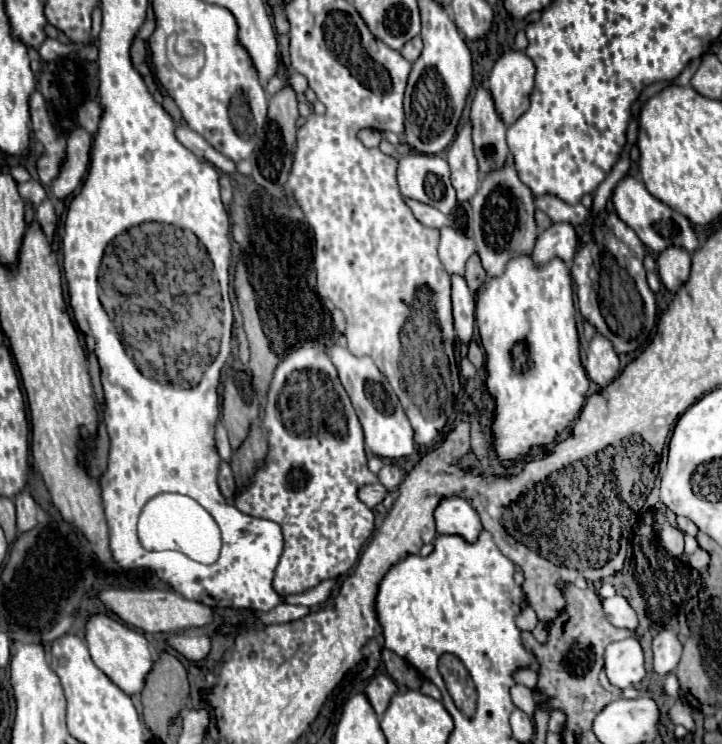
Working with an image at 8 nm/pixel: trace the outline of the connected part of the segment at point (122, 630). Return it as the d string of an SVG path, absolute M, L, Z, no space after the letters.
M94 616L86 624L86 642L90 648L90 656L94 664L128 696L136 696L142 692L142 686L146 684L146 674L150 674L154 662L150 656L150 644L144 638L144 634L128 628L120 620L114 620L110 616Z

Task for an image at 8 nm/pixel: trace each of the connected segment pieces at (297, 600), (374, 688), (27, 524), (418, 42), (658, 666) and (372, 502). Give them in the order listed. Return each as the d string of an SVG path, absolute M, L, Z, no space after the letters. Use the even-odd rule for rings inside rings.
M324 580L324 582L320 582L316 588L304 592L304 594L286 596L284 602L300 606L314 606L314 604L320 604L320 602L324 602L324 600L330 596L334 584L336 584L336 580Z
M376 676L376 678L366 686L364 694L366 694L368 702L372 704L372 708L374 708L374 712L376 712L378 718L382 718L384 710L388 708L388 702L390 702L390 698L392 698L392 694L394 694L396 690L398 690L398 688L396 688L396 684L394 684L394 680L392 680L390 676Z
M28 490L20 492L16 498L14 498L14 504L16 504L16 516L18 516L18 532L26 532L26 530L32 530L36 526L36 502L32 500L32 496L28 494Z
M420 36L412 38L410 42L406 42L406 46L400 50L400 54L402 54L406 60L410 60L410 62L414 62L414 60L420 56L420 52L422 52L422 38L420 38Z
M662 630L654 642L654 670L658 676L666 676L676 670L680 656L682 656L682 644L678 642L676 634L670 630Z
M376 482L376 484L366 484L366 486L362 486L362 488L358 490L358 498L360 498L366 506L370 506L370 508L374 508L376 504L380 504L386 494L388 494L388 490L386 490L380 482Z

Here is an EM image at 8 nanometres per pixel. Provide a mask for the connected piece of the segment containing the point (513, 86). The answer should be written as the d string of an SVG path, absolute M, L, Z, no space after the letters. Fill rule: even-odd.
M504 52L490 72L490 92L506 126L514 124L530 106L534 88L534 62L526 52Z

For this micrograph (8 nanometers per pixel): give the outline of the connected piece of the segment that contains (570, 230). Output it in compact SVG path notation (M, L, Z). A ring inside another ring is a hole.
M558 222L558 224L552 224L548 230L544 230L538 236L536 246L532 250L532 258L536 260L536 264L544 264L550 258L558 256L566 264L570 264L576 248L578 248L576 226L568 222Z

